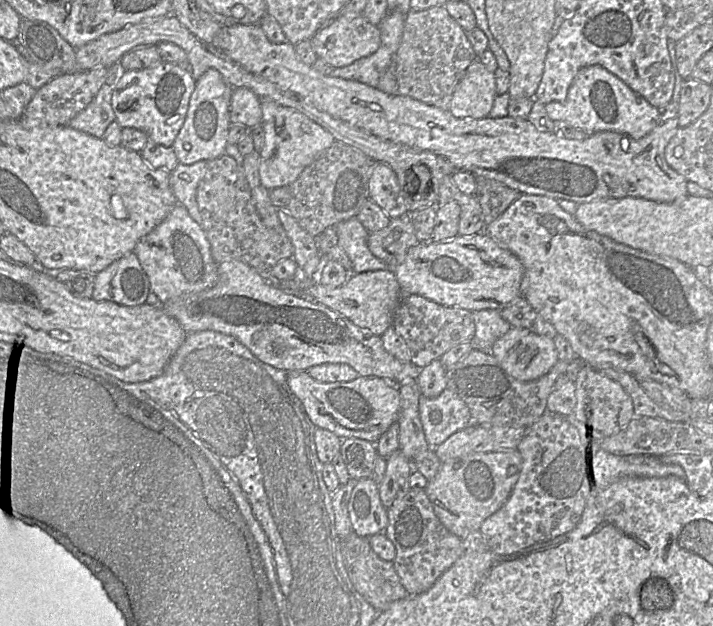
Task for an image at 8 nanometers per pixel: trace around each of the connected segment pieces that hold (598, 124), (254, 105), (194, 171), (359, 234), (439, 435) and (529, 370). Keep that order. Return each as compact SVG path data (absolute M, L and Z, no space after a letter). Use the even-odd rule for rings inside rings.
M600 65L581 68L569 87L566 99L563 102L546 104L545 111L552 121L567 122L587 136L613 131L638 140L661 123L658 108Z
M233 88L229 120L231 125L241 124L248 129L261 125L261 99L247 88Z
M198 161L191 165L179 163L170 172L170 186L177 200L183 205L191 218L202 227L202 217L197 204L197 187L207 169L207 161Z
M356 217L336 224L335 232L338 238L337 244L351 261L352 274L389 269L369 250L367 244L369 232Z
M448 388L436 398L420 395L418 408L424 435L430 448L436 448L451 435L469 426L468 406Z
M515 327L494 343L492 354L509 375L524 382L542 377L559 362L553 339Z

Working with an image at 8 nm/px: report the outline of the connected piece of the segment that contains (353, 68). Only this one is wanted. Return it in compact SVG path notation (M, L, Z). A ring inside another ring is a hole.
M380 45L374 53L367 57L356 60L345 67L333 68L330 76L377 87L380 77L390 66L392 59L392 53L386 47Z

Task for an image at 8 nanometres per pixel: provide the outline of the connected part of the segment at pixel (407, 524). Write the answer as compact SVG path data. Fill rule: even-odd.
M410 489L387 508L385 536L393 543L396 553L393 565L409 596L421 594L463 555L461 539L449 532L434 513L425 489Z

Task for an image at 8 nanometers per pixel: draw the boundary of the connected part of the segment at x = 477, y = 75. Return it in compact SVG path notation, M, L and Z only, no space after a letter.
M478 59L466 69L453 92L449 112L456 118L481 119L489 115L497 95L494 72L490 72Z

